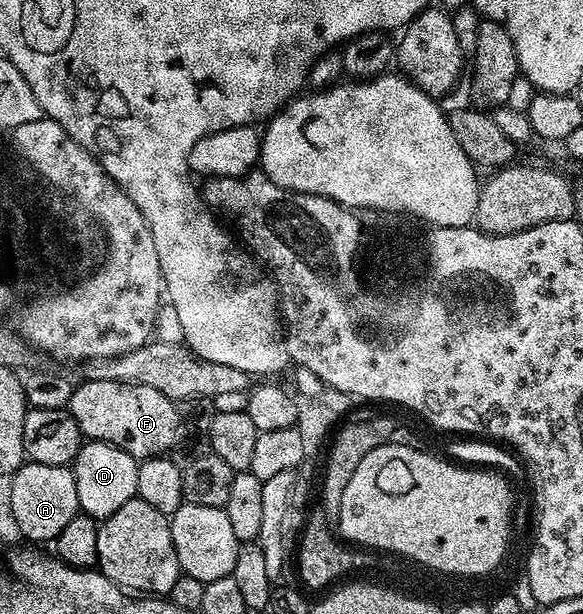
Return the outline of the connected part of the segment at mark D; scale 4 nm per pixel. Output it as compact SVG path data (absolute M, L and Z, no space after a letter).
M83 441L72 463L76 476L78 509L95 520L105 520L120 512L128 500L138 497L136 472L139 459L107 442Z

